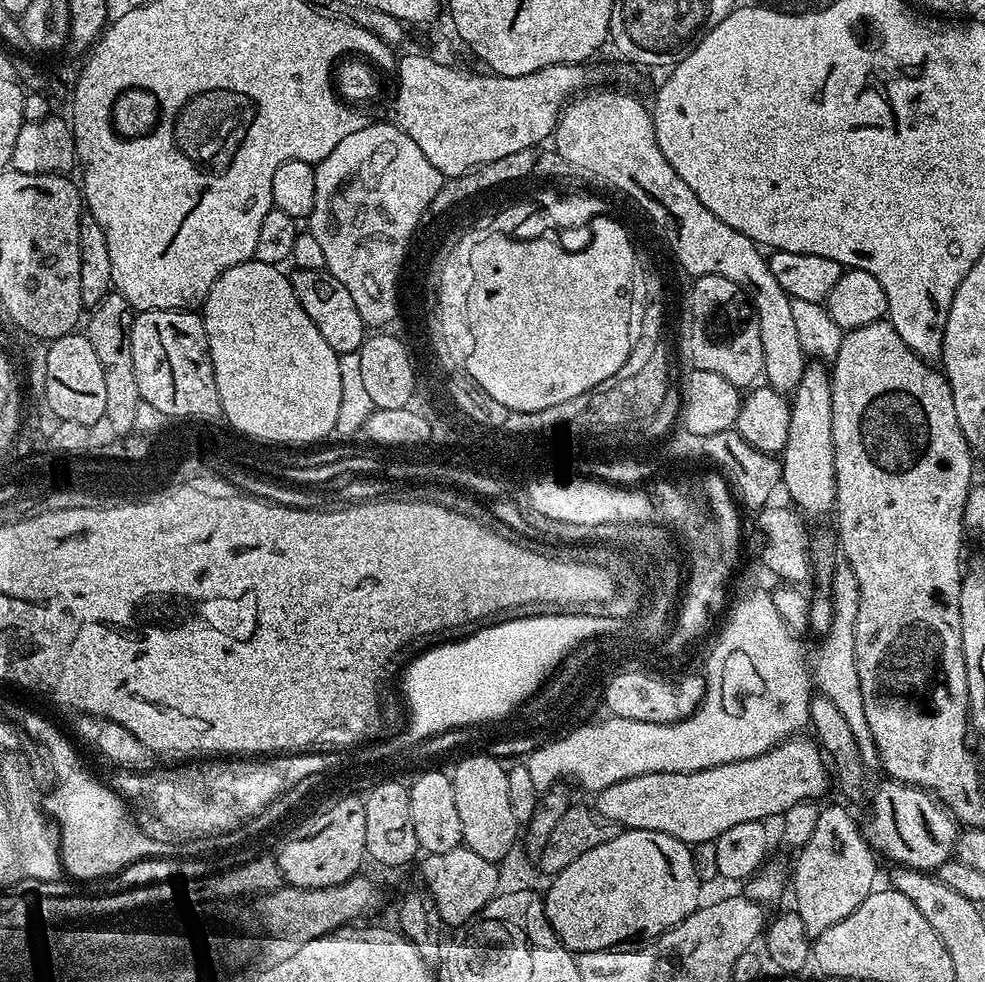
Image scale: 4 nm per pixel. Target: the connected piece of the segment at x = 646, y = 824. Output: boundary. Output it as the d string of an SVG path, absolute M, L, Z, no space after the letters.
M797 734L754 758L697 772L655 772L626 778L595 793L594 808L605 820L620 825L621 829L654 830L670 834L675 840L691 846L707 840L715 841L726 830L730 830L730 826L738 826L738 822L764 822L769 819L767 816L780 818L790 810L790 806L819 801L819 796L828 788L828 780L830 784L830 768L819 743L812 738L807 740L804 734Z

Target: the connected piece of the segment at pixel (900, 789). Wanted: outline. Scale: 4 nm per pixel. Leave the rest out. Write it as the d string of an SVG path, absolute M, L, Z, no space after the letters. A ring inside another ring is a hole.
M887 782L872 796L872 809L862 831L881 857L889 856L896 866L935 870L953 859L958 821L931 792L913 784ZM884 855L884 856L883 856Z

